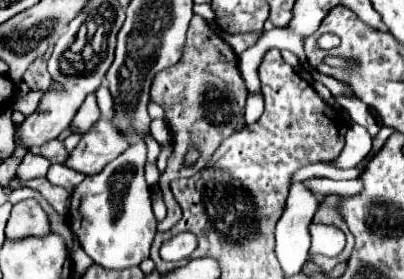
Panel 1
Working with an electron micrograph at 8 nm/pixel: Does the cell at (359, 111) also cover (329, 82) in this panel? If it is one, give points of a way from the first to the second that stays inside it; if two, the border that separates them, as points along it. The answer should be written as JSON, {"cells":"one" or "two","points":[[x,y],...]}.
{"cells":"two","points":[[335,97],[338,97],[338,95],[352,96],[353,94]]}

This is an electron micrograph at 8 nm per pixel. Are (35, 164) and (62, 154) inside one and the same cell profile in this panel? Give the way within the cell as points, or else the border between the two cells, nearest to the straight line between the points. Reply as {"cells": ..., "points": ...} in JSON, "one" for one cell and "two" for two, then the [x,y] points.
{"cells":"two","points":[[31,152],[38,155],[43,155],[44,157],[46,157],[46,159],[48,159],[48,161],[50,161],[51,164]]}

